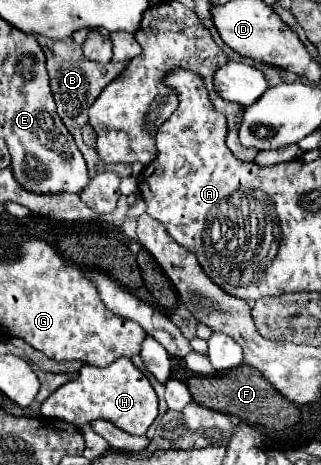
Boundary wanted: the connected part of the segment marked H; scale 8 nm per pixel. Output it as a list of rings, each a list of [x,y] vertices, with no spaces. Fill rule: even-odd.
[[[118,358],[106,368],[84,364],[76,380],[60,386],[48,400],[42,402],[40,412],[46,418],[58,418],[78,428],[100,418],[112,422],[128,434],[144,436],[158,416],[158,396],[148,378],[132,364],[130,358]]]

